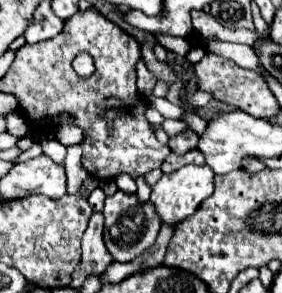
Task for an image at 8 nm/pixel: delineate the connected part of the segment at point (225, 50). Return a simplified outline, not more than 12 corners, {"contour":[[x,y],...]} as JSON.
{"contour":[[208,40],[208,52],[234,60],[264,76],[254,50],[246,44]]}

